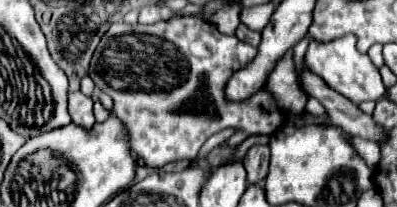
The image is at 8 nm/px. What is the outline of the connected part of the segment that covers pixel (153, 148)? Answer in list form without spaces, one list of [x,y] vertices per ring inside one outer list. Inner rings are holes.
[[[177,17],[153,25],[127,25],[127,23],[115,23],[111,29],[103,35],[101,43],[97,45],[89,77],[95,81],[95,85],[107,93],[115,107],[113,115],[119,117],[129,135],[131,135],[131,147],[133,151],[145,161],[147,167],[159,169],[171,161],[191,161],[201,145],[215,133],[223,129],[233,129],[235,133],[225,141],[227,147],[235,147],[241,141],[245,141],[251,135],[271,135],[275,129],[283,127],[285,117],[283,111],[277,107],[273,96],[266,91],[265,85],[250,98],[231,102],[225,99],[225,83],[229,77],[247,67],[257,55],[257,49],[239,41],[237,37],[229,35],[215,35],[215,27],[199,17]],[[195,45],[203,45],[203,55],[197,53]]]

